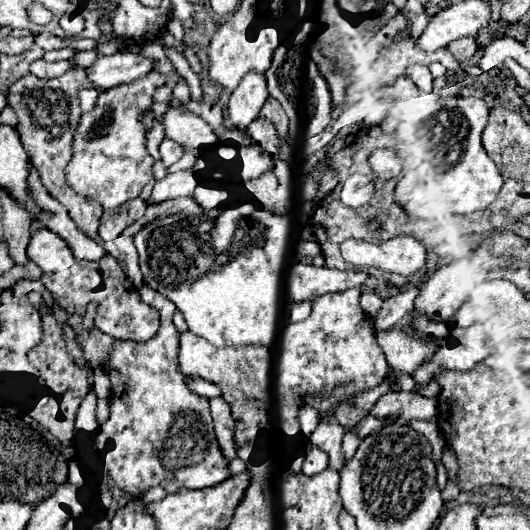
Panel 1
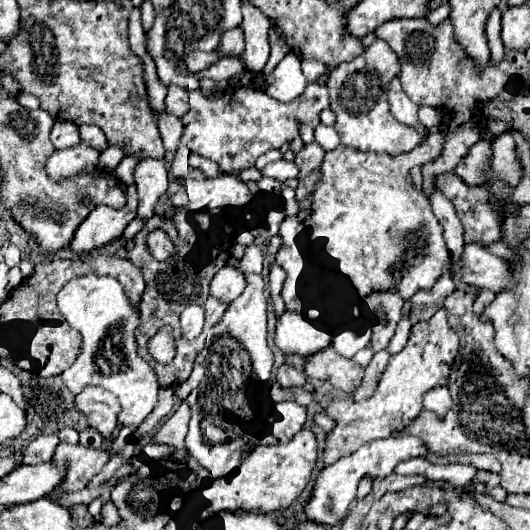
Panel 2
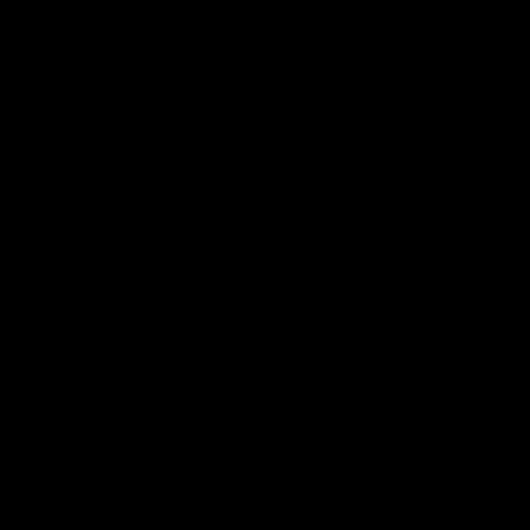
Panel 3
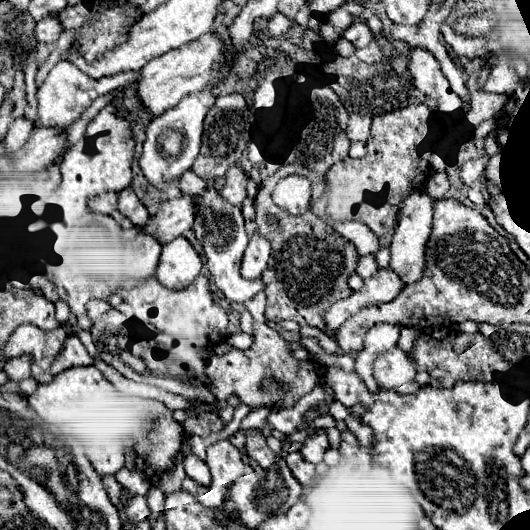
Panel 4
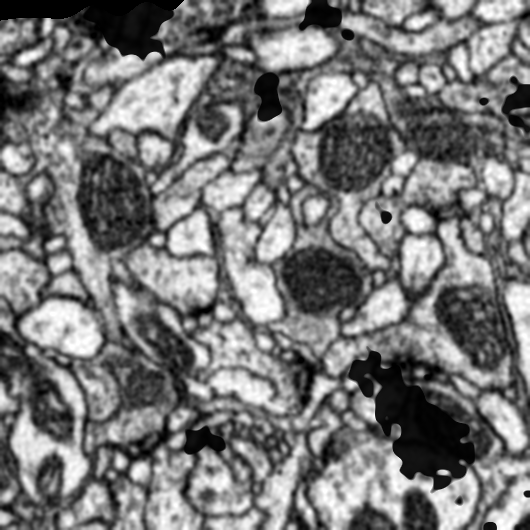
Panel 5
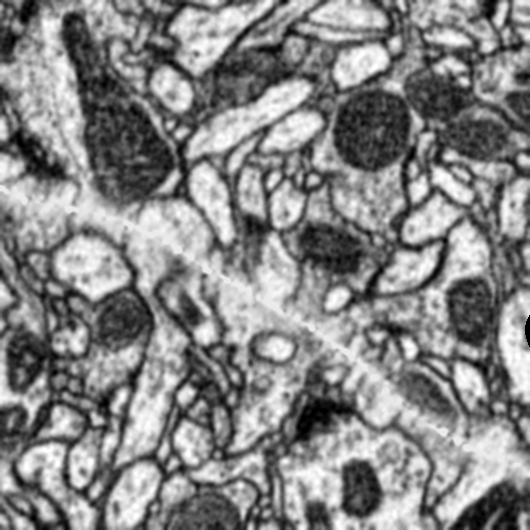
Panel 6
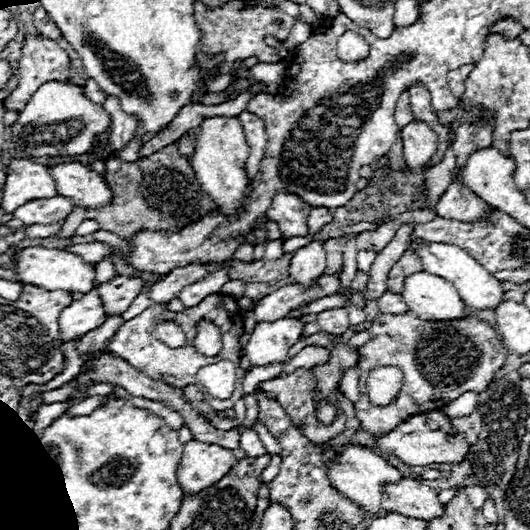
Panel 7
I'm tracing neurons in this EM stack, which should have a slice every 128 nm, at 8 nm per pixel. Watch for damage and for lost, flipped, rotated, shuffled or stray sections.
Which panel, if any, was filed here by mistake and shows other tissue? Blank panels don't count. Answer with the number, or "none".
none

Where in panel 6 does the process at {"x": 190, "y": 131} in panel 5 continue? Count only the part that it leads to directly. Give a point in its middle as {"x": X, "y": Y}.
{"x": 182, "y": 133}

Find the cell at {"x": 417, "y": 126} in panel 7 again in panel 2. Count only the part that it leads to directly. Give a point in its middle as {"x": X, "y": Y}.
{"x": 288, "y": 376}

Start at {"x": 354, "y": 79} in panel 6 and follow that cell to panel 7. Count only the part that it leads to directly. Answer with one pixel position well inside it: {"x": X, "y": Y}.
{"x": 518, "y": 330}

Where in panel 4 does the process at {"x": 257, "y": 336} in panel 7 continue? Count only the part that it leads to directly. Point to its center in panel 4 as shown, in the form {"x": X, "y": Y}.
{"x": 221, "y": 229}

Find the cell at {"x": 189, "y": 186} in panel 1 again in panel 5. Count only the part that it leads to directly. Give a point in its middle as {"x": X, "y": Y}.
{"x": 180, "y": 200}

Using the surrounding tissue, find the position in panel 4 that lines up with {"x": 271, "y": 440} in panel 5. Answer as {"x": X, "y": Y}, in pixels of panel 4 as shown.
{"x": 292, "y": 436}

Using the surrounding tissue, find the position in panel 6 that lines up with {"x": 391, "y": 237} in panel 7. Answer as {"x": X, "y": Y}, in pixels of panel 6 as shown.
{"x": 239, "y": 133}

